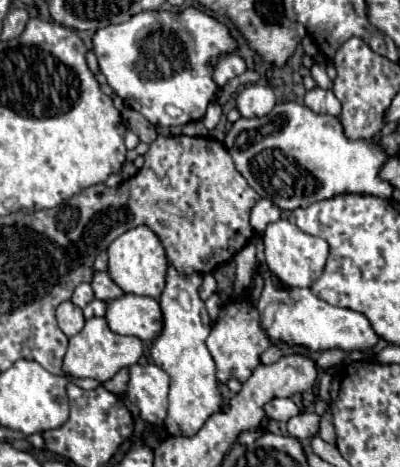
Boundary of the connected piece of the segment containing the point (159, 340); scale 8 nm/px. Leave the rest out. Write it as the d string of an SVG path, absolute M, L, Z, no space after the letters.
M168 264L166 288L158 298L162 310L162 330L152 340L150 356L156 366L160 366L170 376L168 394L168 416L164 426L168 434L174 436L194 436L206 418L222 408L222 396L216 384L216 366L206 348L206 336L210 334L212 320L206 312L202 298L198 296L198 286L202 282L200 274L180 274L172 264Z

